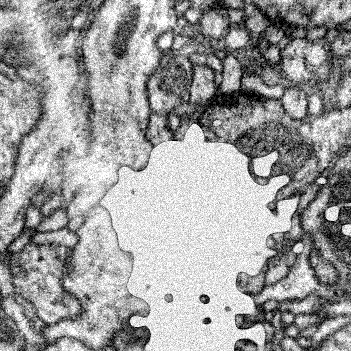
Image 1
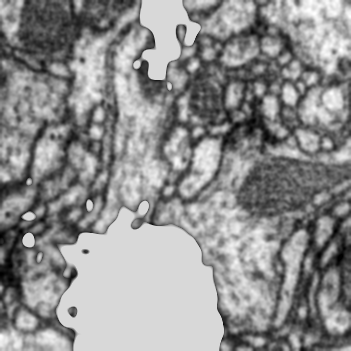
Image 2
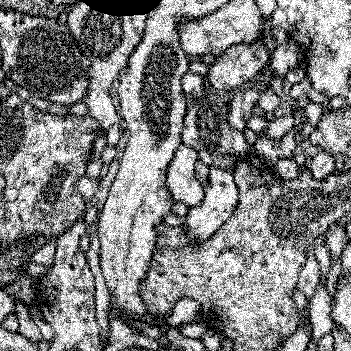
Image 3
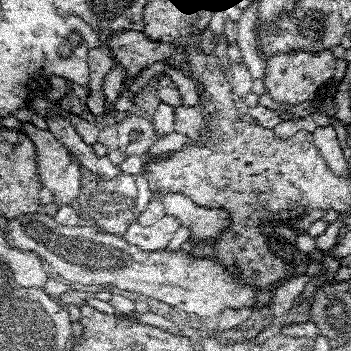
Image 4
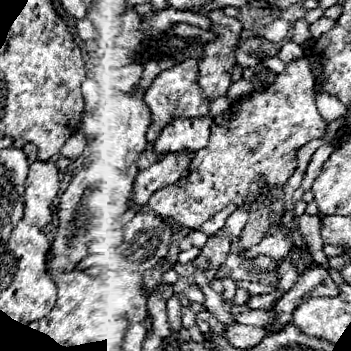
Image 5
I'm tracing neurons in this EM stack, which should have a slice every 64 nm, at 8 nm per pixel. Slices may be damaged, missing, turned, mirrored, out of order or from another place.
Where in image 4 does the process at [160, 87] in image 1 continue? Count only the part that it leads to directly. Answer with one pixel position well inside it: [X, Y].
[113, 204]

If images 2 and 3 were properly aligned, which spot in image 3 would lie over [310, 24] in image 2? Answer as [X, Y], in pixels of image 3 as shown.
[319, 35]

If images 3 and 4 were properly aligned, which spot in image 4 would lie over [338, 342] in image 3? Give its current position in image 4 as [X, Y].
[327, 95]

